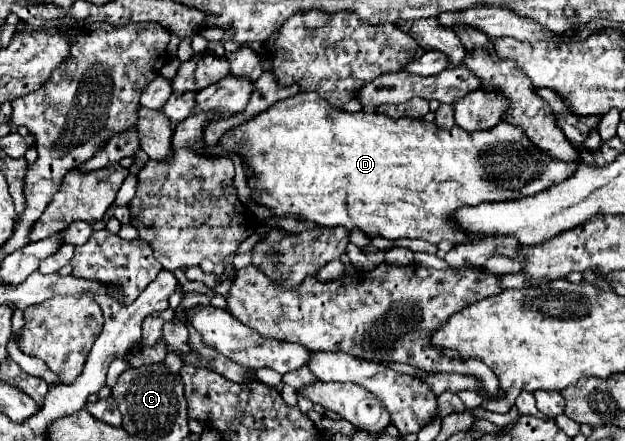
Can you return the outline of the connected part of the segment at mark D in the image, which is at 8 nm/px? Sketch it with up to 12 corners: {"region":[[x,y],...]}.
{"region":[[313,92],[219,144],[277,216],[469,240],[455,210],[571,178],[521,128],[469,134]]}

